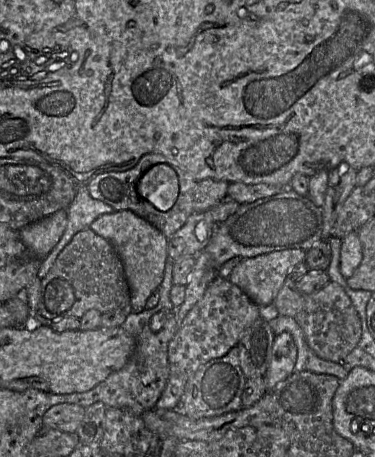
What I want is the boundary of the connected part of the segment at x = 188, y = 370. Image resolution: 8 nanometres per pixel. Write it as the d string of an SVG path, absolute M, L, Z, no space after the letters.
M216 277L203 297L191 308L168 343L169 378L157 400L156 409L176 408L189 377L203 364L227 354L239 341L242 332L259 318L259 306L228 279Z

